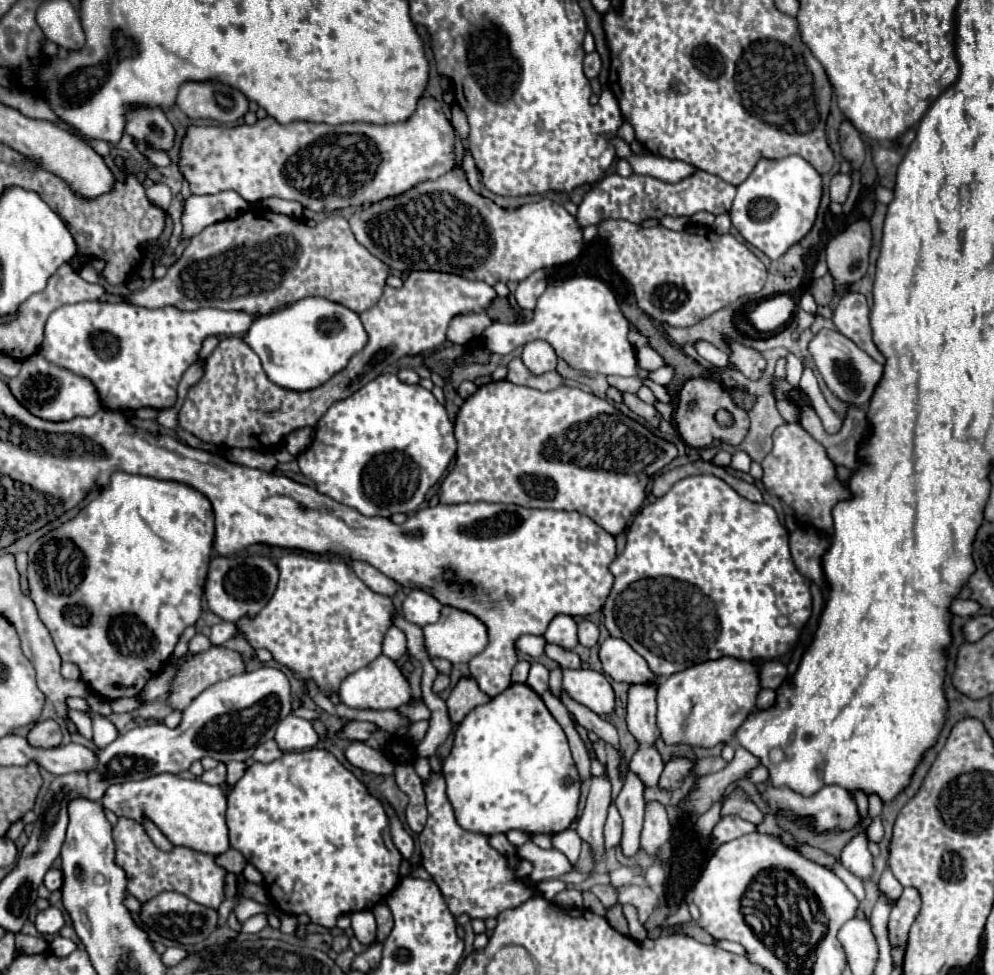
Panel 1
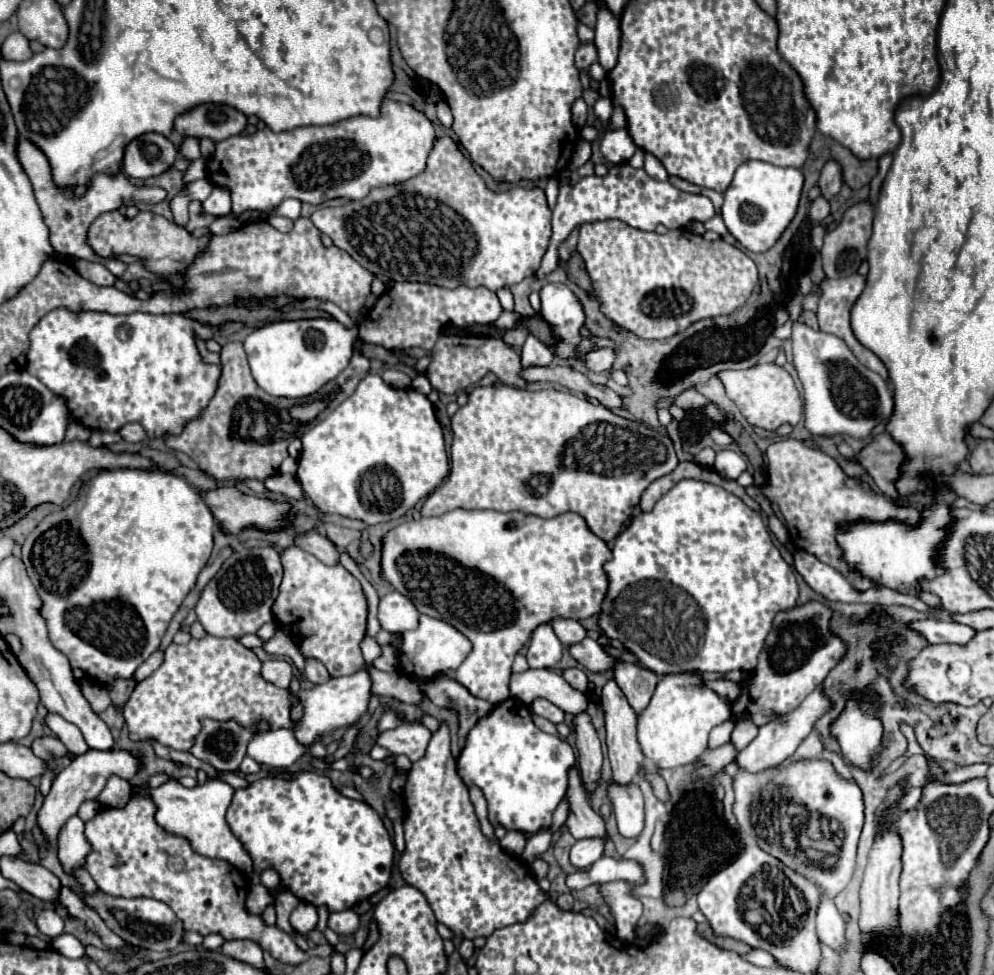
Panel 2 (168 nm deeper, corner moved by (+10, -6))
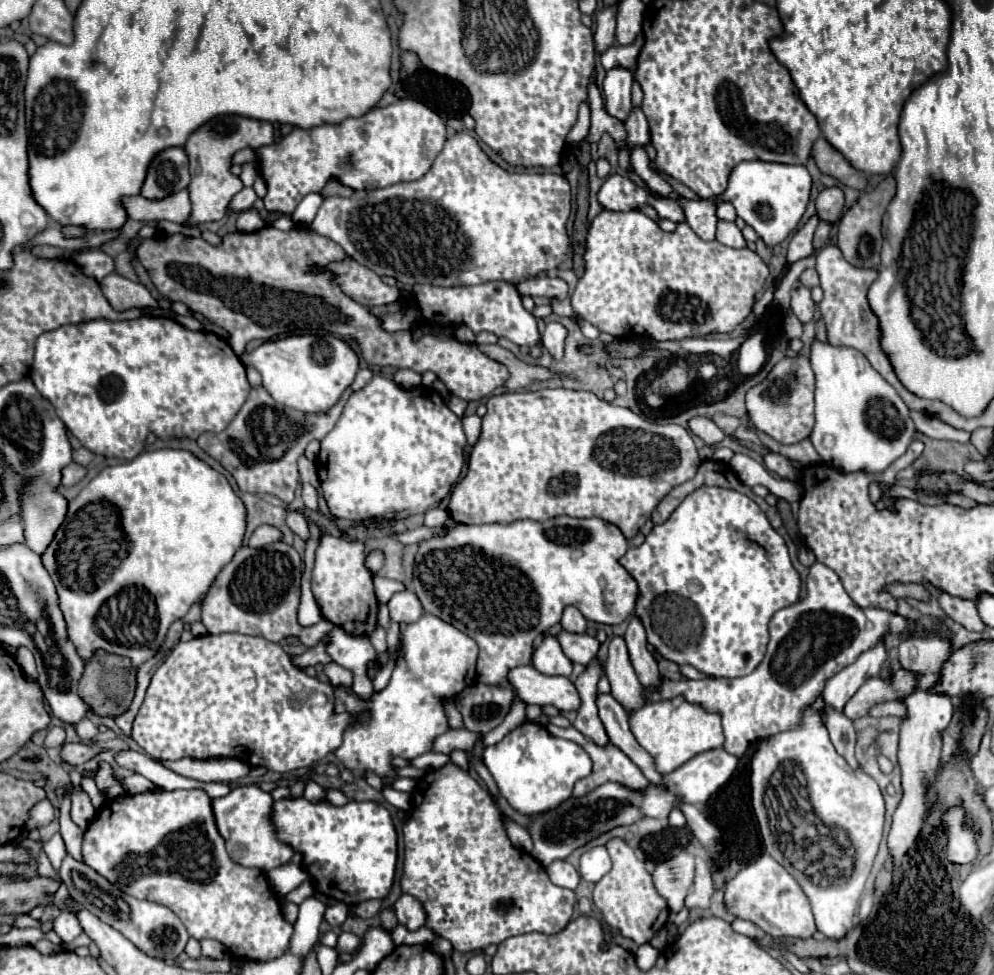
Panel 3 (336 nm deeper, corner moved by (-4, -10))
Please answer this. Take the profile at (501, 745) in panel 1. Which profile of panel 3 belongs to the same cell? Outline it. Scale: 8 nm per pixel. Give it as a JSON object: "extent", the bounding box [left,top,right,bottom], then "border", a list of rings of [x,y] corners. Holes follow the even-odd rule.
{"extent":[483,721,591,817],"border":[[[525,721],[515,731],[507,733],[499,743],[485,747],[483,763],[493,775],[501,797],[505,797],[517,813],[527,817],[559,807],[563,799],[571,797],[573,785],[591,773],[591,759],[583,747],[553,737],[543,725],[531,721]]]}

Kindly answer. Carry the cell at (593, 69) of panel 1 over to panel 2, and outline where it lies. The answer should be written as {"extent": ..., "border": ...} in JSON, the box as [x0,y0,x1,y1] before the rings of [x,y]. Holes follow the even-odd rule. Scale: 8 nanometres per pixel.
{"extent":[575,43,597,69],"border":[[[581,43],[575,53],[575,65],[579,69],[589,69],[591,63],[597,61],[597,49],[595,43]]]}

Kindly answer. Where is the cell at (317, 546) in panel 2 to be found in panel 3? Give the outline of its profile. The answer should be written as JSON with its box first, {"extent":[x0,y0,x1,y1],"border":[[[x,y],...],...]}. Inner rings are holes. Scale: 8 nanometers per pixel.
{"extent":[287,511,311,541],"border":[[[291,511],[287,515],[287,525],[291,527],[291,531],[301,537],[303,541],[309,541],[311,539],[311,533],[309,533],[309,527],[307,527],[307,521],[303,519],[303,515],[299,515],[297,511]]]}

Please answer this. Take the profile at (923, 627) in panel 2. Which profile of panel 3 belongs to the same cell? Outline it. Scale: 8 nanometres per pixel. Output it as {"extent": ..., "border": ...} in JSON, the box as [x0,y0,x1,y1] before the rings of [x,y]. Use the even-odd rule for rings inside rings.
{"extent":[643,563,917,757],"border":[[[815,563],[807,575],[807,597],[795,605],[779,609],[771,617],[771,641],[765,659],[751,675],[735,679],[663,681],[663,691],[653,693],[651,689],[643,689],[643,693],[647,701],[681,695],[691,703],[699,703],[707,711],[719,713],[725,731],[725,751],[743,757],[751,743],[795,727],[799,715],[803,715],[803,707],[807,707],[815,695],[821,695],[831,675],[837,675],[843,667],[855,663],[863,651],[869,651],[887,635],[907,635],[915,623],[917,621],[885,609],[857,607],[843,589],[837,573],[823,563]]]}

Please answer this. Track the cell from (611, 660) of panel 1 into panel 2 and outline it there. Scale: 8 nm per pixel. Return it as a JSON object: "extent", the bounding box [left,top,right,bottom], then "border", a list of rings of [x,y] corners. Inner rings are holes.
{"extent":[567,637,613,671],"border":[[[585,637],[583,641],[569,645],[567,647],[571,657],[581,663],[583,667],[587,667],[589,671],[607,671],[609,667],[613,667],[613,657],[609,653],[605,653],[605,649],[591,637]]]}

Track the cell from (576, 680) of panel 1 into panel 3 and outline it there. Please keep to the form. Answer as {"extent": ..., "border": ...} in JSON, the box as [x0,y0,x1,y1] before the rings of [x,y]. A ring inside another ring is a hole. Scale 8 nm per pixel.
{"extent":[509,665,579,713],"border":[[[525,665],[509,673],[519,697],[529,705],[555,705],[561,713],[579,709],[579,693],[567,677],[551,677]]]}

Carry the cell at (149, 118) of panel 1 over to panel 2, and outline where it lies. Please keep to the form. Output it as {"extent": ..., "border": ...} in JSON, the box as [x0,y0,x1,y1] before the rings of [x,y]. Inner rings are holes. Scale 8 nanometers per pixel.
{"extent":[123,133,177,179],"border":[[[145,133],[125,149],[123,171],[131,179],[149,179],[165,173],[177,159],[173,143],[157,133]]]}

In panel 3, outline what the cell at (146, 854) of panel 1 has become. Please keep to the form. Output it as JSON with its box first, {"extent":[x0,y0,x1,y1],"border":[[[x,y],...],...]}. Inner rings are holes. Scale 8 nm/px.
{"extent":[83,789,293,959],"border":[[[201,789],[149,791],[127,795],[121,803],[105,801],[83,837],[83,861],[123,893],[167,905],[183,921],[193,939],[217,939],[237,959],[277,959],[287,951],[287,943],[291,943],[293,925],[281,915],[281,907],[265,873],[241,867],[229,859],[225,841],[215,827],[211,799]]]}

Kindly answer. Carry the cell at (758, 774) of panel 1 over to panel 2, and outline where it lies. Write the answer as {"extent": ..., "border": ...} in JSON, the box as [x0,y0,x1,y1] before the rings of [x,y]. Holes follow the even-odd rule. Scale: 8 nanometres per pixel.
{"extent":[781,729,823,765],"border":[[[813,729],[811,731],[811,735],[799,745],[799,749],[787,759],[787,761],[783,761],[781,765],[785,765],[785,763],[791,763],[793,759],[809,759],[809,757],[819,757],[823,753],[823,743],[821,743],[821,733],[817,731],[817,729]]]}

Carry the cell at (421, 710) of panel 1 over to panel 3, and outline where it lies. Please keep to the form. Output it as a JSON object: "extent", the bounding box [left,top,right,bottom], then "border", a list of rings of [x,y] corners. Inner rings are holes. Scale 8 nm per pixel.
{"extent":[335,613,477,777],"border":[[[425,613],[419,621],[407,625],[401,643],[403,647],[389,685],[381,693],[375,693],[369,703],[363,703],[355,693],[343,687],[335,689],[335,711],[349,711],[355,717],[347,727],[343,745],[335,751],[335,757],[341,767],[351,769],[357,775],[373,771],[379,777],[397,777],[391,765],[393,755],[413,759],[431,751],[431,741],[449,729],[443,701],[453,699],[459,691],[477,681],[477,643],[439,617]],[[365,709],[371,709],[371,717],[363,717],[359,723],[359,713]]]}

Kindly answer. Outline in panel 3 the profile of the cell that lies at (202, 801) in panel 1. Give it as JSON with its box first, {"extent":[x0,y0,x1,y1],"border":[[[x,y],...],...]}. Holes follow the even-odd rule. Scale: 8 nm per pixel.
{"extent":[211,785,293,871],"border":[[[259,785],[233,787],[229,791],[229,795],[217,797],[211,801],[217,829],[219,829],[221,837],[225,839],[227,853],[231,855],[231,859],[235,863],[239,863],[243,867],[271,871],[279,865],[285,865],[291,859],[291,855],[293,855],[291,847],[285,845],[283,841],[275,839],[275,831],[267,823],[267,817],[271,813],[271,805],[273,805],[271,795],[265,793],[263,789],[259,789]]]}

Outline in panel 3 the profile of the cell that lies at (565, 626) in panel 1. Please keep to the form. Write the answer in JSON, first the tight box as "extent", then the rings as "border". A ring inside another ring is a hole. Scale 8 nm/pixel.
{"extent":[533,637,573,677],"border":[[[545,637],[543,643],[533,653],[533,667],[545,675],[563,675],[569,677],[573,663],[563,655],[559,641],[555,637]]]}

